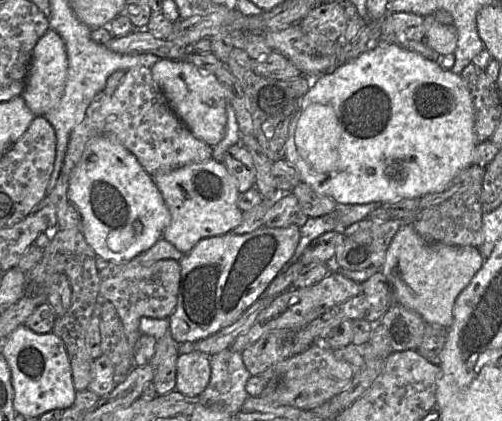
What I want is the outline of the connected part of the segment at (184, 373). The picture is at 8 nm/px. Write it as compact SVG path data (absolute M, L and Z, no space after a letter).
M198 351L181 353L176 364L175 390L187 396L199 396L210 381L209 357Z

